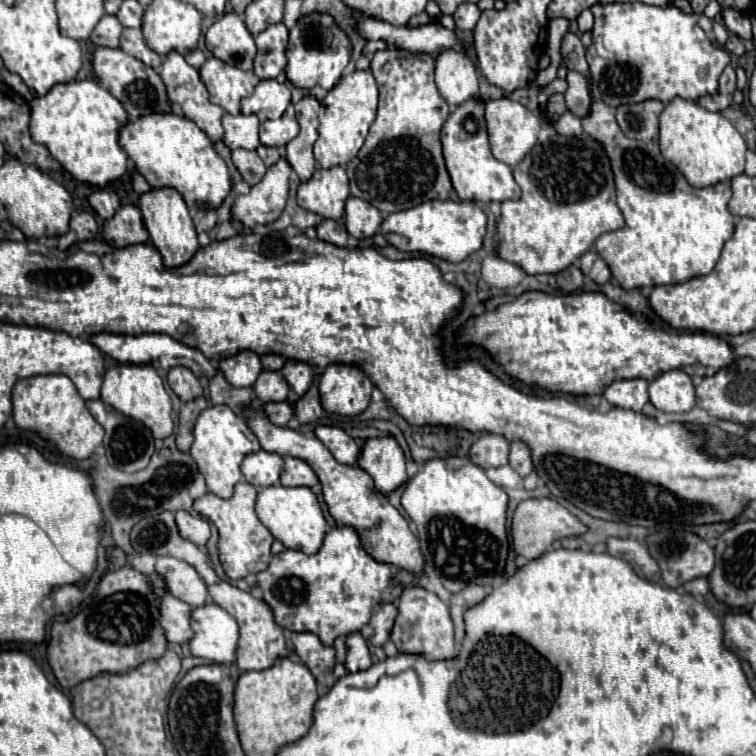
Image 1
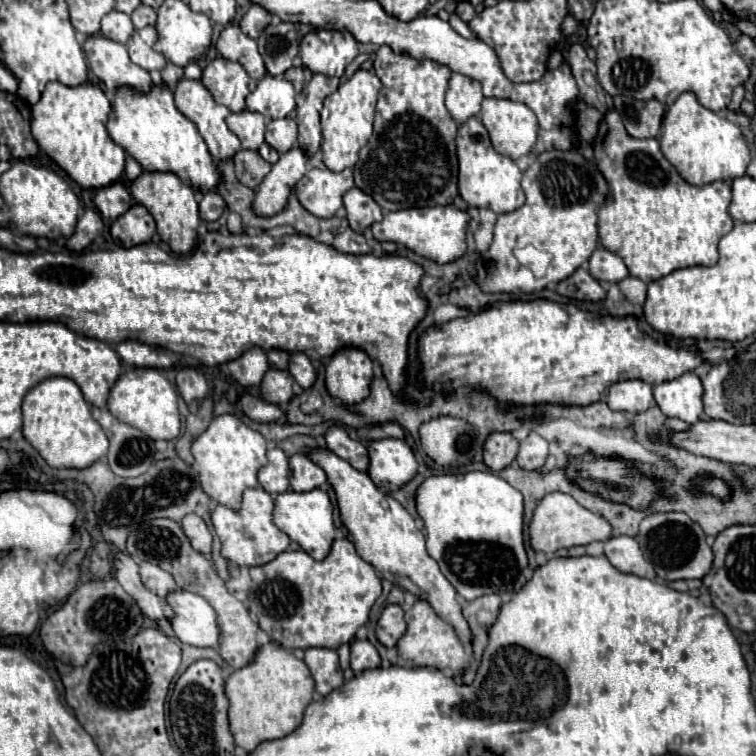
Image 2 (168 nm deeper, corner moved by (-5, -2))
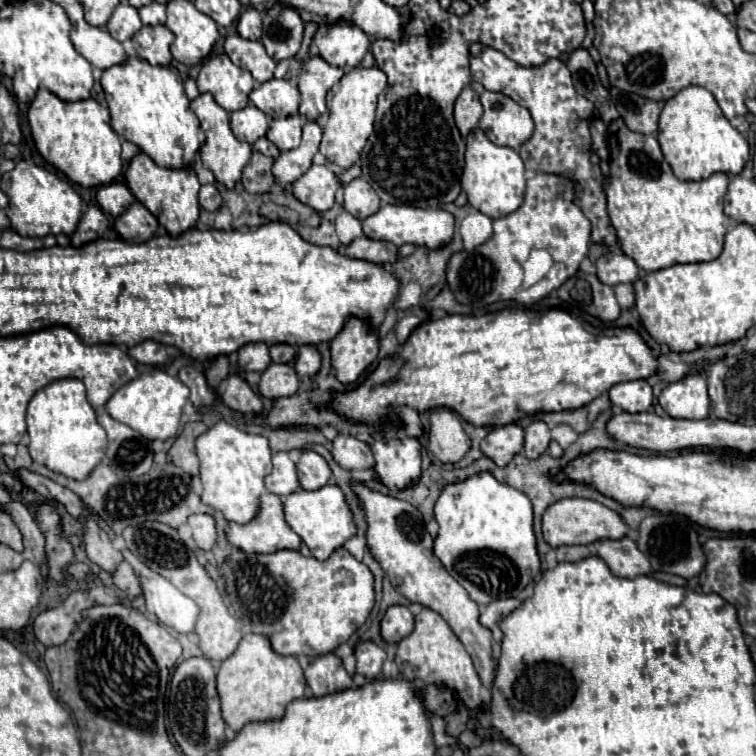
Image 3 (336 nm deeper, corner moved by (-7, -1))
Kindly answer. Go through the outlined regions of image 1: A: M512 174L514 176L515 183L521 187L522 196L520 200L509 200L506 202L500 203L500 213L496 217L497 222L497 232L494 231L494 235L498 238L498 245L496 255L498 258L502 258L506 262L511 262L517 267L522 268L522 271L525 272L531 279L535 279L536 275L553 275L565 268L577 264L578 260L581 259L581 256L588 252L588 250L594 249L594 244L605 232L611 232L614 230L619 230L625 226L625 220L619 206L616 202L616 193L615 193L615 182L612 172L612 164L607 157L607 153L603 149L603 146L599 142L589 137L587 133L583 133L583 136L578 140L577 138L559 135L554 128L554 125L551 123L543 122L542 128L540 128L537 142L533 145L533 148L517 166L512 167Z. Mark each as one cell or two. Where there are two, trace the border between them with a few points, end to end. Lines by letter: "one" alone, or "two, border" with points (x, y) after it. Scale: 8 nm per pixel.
A: one

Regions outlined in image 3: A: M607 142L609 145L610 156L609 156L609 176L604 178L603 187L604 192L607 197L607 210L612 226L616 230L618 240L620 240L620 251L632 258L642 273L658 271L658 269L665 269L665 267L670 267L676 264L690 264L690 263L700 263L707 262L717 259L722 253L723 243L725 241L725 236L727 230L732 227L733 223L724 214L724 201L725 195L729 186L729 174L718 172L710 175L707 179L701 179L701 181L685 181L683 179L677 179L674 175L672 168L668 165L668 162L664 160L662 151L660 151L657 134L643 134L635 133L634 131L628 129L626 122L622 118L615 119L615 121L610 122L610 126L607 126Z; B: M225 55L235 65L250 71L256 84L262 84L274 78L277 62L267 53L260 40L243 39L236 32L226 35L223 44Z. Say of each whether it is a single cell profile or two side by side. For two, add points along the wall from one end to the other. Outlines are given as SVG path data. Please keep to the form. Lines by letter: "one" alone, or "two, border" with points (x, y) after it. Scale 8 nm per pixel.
A: one
B: one

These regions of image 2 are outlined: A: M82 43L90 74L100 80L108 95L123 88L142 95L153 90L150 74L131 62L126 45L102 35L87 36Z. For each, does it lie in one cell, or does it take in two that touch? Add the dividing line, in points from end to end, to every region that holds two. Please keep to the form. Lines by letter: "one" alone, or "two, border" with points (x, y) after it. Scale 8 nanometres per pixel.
A: one

